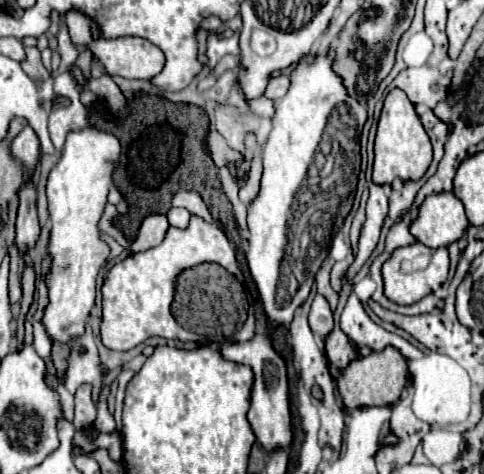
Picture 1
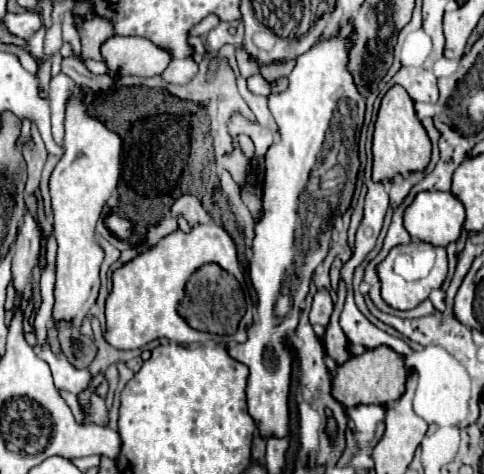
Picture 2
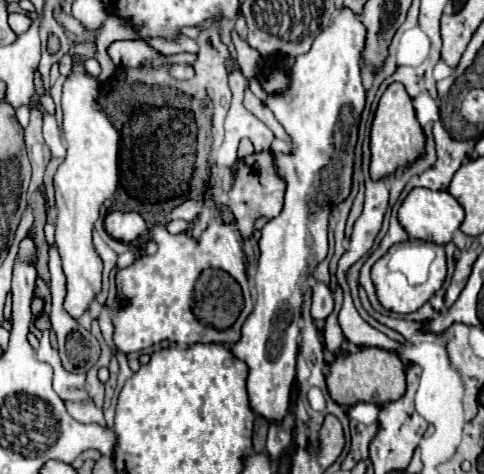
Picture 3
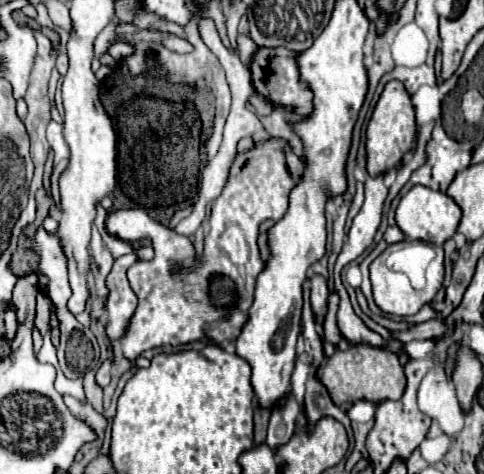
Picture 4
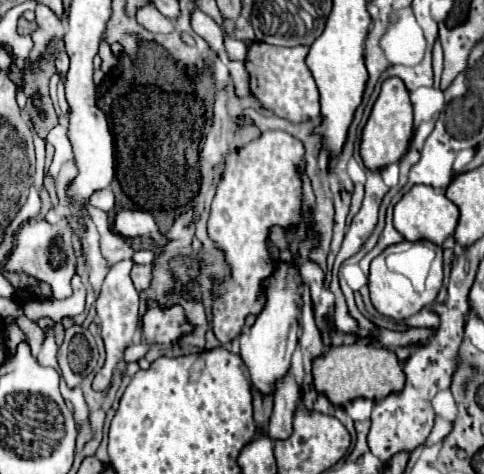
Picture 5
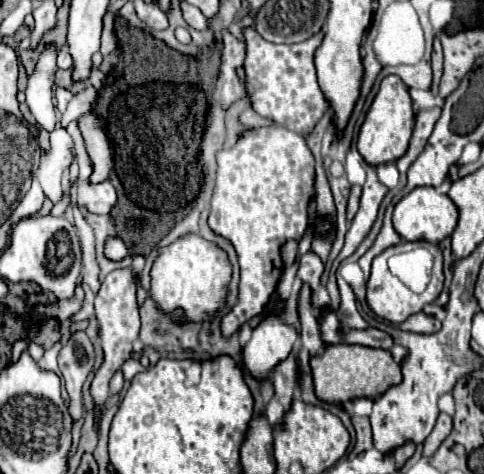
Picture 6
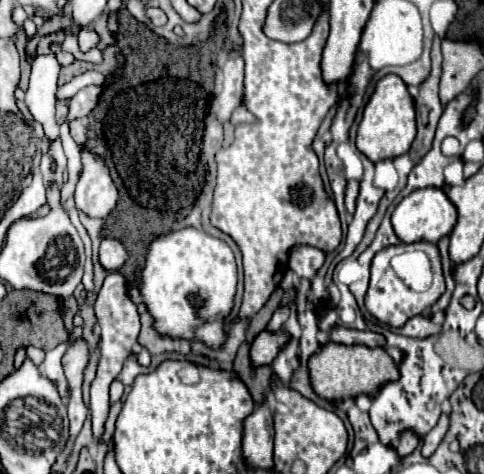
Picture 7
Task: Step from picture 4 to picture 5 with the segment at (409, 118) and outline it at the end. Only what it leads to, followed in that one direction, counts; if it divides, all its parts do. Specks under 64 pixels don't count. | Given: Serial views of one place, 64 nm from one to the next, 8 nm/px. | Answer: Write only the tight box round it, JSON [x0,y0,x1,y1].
[360,76,414,170]

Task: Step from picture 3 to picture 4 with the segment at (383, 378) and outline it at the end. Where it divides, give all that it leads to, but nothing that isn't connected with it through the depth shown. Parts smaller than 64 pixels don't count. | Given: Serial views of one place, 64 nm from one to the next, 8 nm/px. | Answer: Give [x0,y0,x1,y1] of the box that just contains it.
[316,344,406,406]

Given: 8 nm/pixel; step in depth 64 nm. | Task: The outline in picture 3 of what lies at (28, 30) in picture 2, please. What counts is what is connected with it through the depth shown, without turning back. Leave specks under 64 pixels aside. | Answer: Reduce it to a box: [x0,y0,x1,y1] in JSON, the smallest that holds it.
[8,14,32,34]

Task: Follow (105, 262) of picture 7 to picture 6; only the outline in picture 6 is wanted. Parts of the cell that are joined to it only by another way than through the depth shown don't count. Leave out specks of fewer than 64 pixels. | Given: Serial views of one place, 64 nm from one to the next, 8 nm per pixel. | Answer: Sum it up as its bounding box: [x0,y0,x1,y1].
[104,238,128,260]

